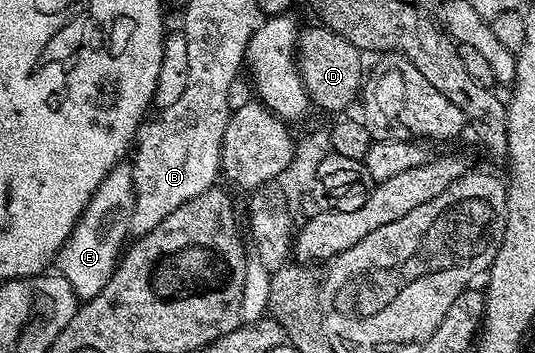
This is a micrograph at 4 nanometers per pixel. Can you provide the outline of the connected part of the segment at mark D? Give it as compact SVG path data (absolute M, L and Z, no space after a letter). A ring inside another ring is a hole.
M315 24L301 31L296 39L296 61L302 82L311 103L333 116L341 115L350 105L357 103L364 86L362 78L363 51L358 50L344 36L332 32L327 26Z

